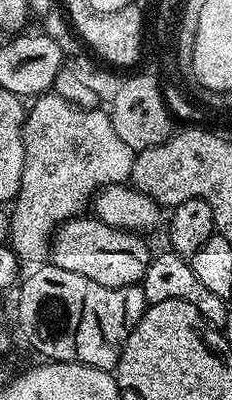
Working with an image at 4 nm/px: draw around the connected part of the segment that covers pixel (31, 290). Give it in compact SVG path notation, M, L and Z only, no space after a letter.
M41 265L30 271L33 272L24 276L16 292L16 330L17 327L21 330L22 337L41 354L42 360L81 363L84 367L112 372L121 356L121 347L145 312L143 289L139 285L104 287L87 281L79 273L67 273L67 269L52 265Z

